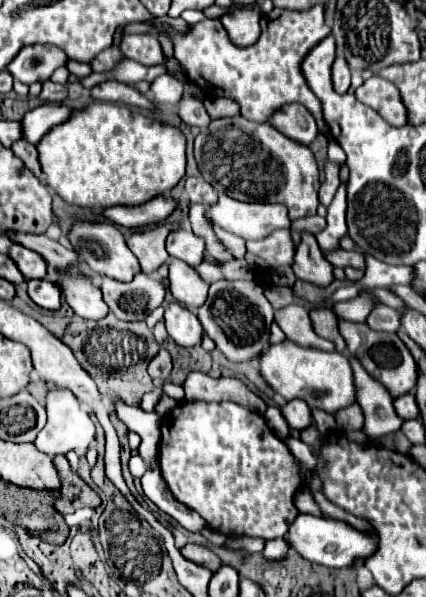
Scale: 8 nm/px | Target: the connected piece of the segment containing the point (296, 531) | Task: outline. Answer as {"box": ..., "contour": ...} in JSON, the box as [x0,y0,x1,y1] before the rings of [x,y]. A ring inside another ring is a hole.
{"box":[286,514,378,568],"contour":[[[298,514],[294,522],[290,522],[290,532],[286,534],[286,542],[294,548],[302,558],[314,564],[322,564],[328,568],[346,568],[352,566],[356,558],[368,558],[376,552],[378,533],[358,532],[350,524],[328,518],[328,516],[314,516],[314,514]]]}

